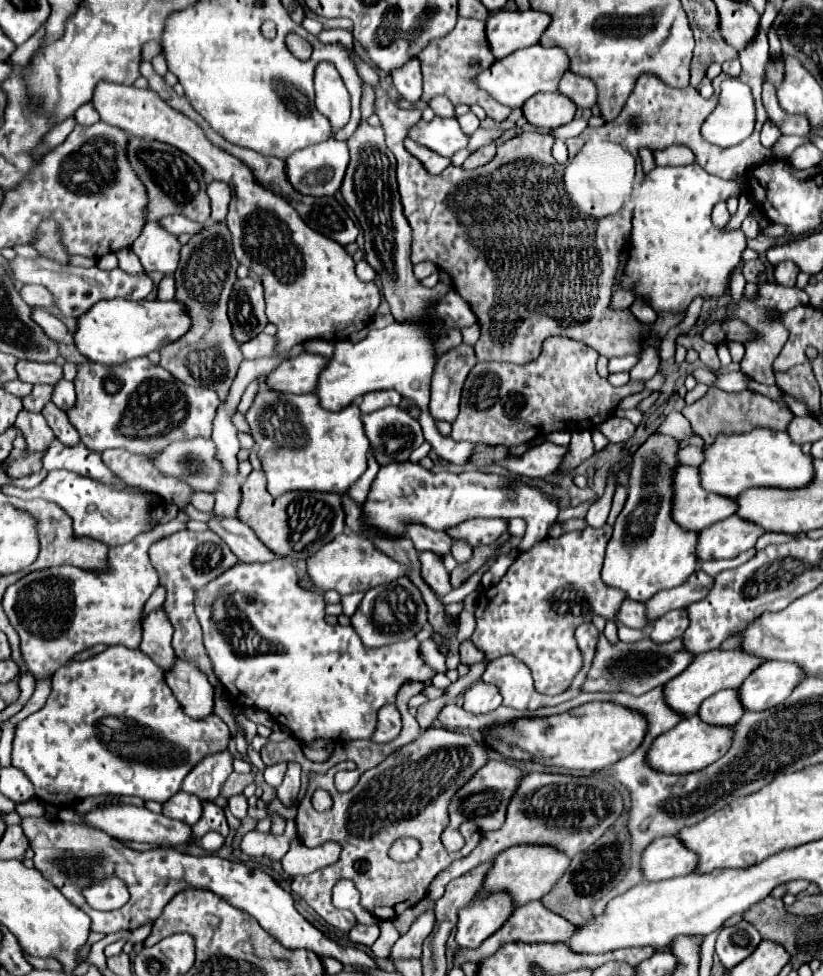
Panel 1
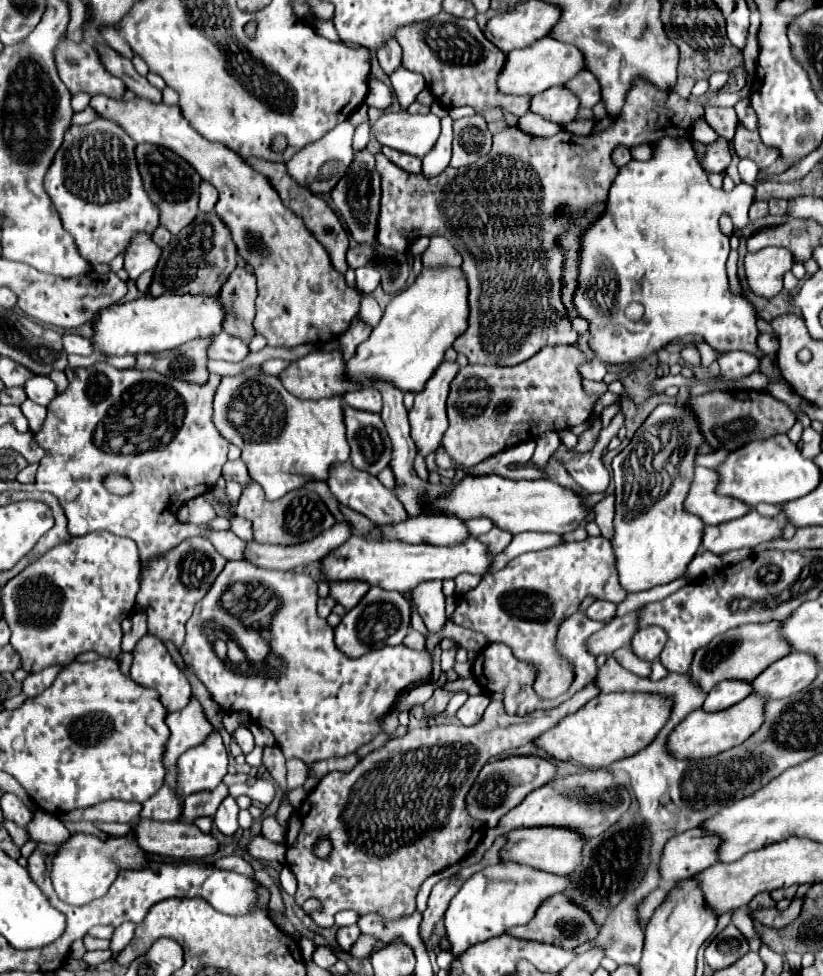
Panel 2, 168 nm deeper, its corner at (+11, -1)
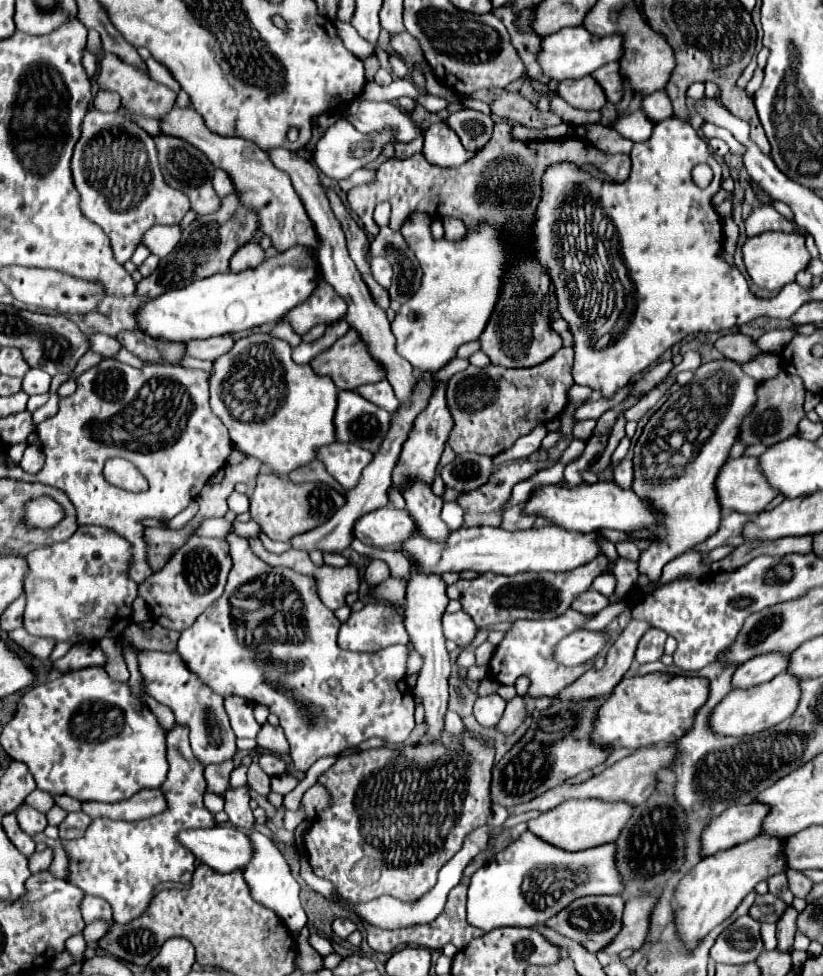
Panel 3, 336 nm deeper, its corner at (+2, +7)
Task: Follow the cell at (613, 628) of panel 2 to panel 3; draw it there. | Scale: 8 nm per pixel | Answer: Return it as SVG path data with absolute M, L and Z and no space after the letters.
M577 630L569 634L561 644L557 644L557 662L565 666L575 666L595 658L603 646L609 642L607 630Z

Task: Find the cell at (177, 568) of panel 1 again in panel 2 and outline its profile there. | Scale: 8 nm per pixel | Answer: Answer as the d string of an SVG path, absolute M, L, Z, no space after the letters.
M188 538L168 554L162 554L152 564L148 564L148 570L144 570L140 592L136 596L136 604L148 616L148 632L162 642L170 640L176 644L176 648L180 648L186 634L186 620L192 616L196 602L200 602L210 590L224 564L226 558L222 554L216 554L216 548L206 538Z

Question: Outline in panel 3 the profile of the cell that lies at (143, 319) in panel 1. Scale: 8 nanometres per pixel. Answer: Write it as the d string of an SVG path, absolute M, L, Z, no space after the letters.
M295 246L283 254L277 254L275 258L265 260L253 270L239 274L215 274L203 280L195 280L187 288L165 292L159 298L147 300L135 316L143 334L161 340L189 342L193 338L241 332L247 328L279 322L283 314L301 304L313 292L319 278L321 272L315 256L307 248Z

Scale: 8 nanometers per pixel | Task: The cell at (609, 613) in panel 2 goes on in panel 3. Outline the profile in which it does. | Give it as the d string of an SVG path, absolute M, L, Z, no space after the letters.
M587 590L585 594L577 596L573 602L573 610L581 610L581 614L597 614L601 612L605 606L609 604L609 598L595 592L595 590Z

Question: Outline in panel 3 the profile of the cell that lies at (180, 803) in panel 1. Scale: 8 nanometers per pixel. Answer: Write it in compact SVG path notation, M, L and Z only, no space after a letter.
M141 790L129 800L115 804L105 802L83 802L83 812L91 818L111 820L143 820L167 810L167 800L161 790Z

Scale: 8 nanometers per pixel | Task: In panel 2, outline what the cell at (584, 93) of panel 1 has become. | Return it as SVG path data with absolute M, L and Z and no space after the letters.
M582 70L576 78L572 78L566 88L574 90L576 96L580 98L584 108L594 108L600 102L600 84L596 80L596 76L590 70Z

